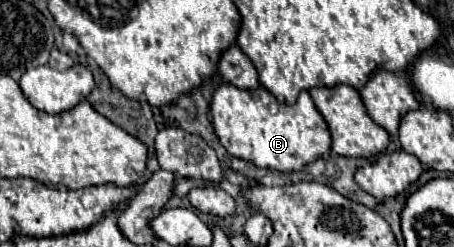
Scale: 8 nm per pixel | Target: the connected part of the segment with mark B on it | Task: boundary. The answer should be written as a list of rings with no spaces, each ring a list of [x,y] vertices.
[[[220,85],[210,99],[210,115],[224,149],[232,157],[246,159],[256,167],[298,171],[330,151],[328,125],[314,107],[308,91],[300,91],[294,105],[284,105],[264,87],[246,91],[234,85]]]

